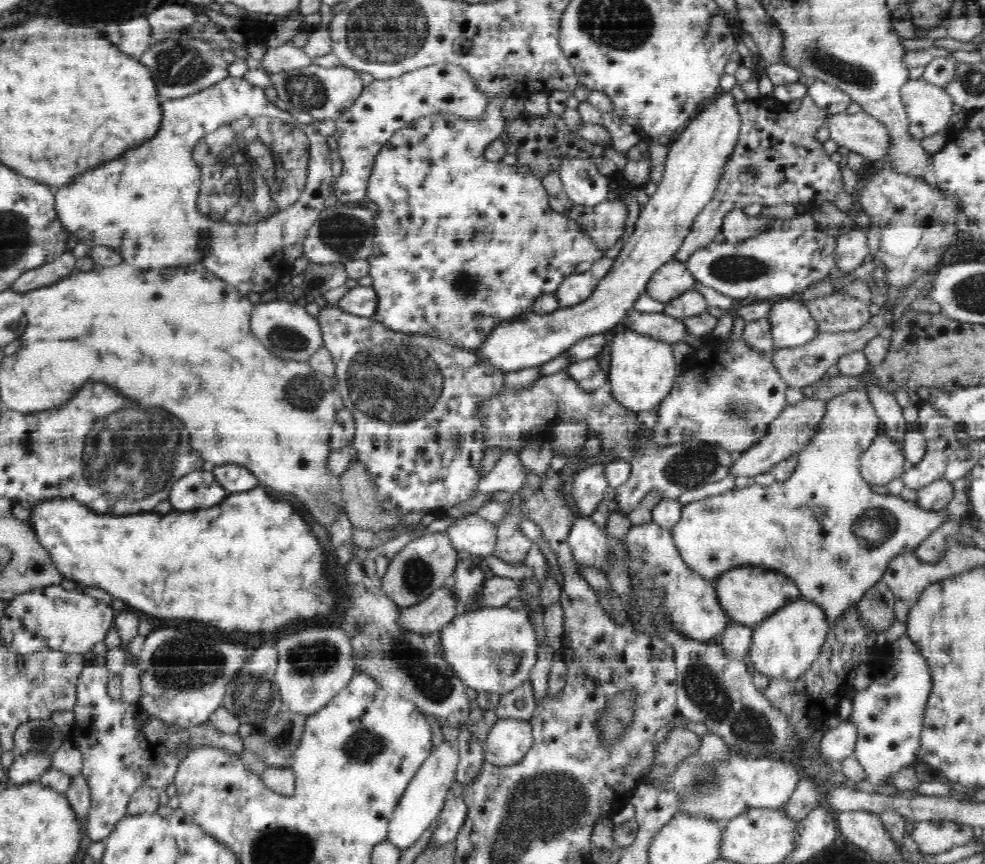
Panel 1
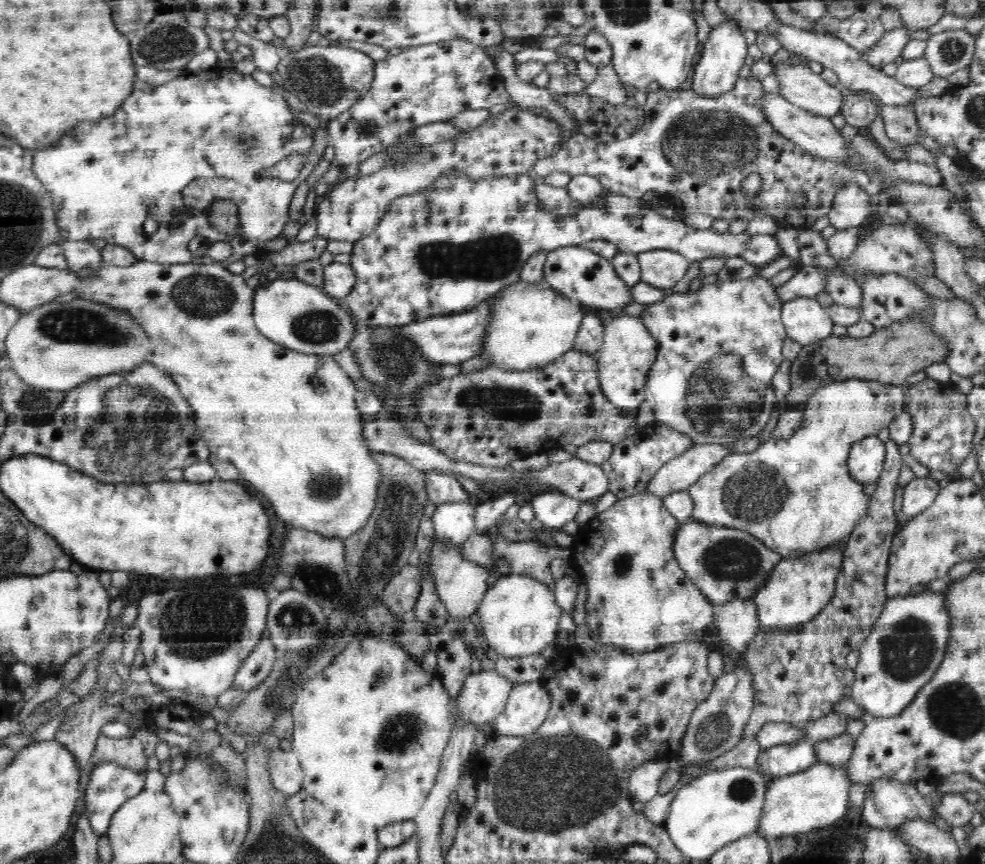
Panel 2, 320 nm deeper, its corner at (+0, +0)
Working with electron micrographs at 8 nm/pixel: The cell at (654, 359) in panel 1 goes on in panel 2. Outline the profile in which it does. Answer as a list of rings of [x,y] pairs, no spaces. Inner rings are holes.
[[[612,318],[603,330],[602,346],[593,354],[597,360],[600,388],[610,403],[624,411],[637,410],[645,400],[645,382],[656,358],[657,342],[640,318]]]

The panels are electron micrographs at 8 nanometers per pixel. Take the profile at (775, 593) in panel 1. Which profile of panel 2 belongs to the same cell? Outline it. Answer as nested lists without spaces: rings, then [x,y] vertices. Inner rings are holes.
[[[688,520],[676,530],[673,553],[680,568],[710,602],[724,604],[732,600],[754,598],[764,588],[771,570],[782,555],[769,549],[761,540],[736,528],[713,527]]]

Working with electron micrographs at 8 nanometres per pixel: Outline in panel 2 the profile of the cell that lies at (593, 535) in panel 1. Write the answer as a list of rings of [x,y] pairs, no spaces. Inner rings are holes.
[[[547,490],[536,494],[530,503],[538,521],[550,529],[560,530],[564,524],[576,520],[581,502],[562,492]]]

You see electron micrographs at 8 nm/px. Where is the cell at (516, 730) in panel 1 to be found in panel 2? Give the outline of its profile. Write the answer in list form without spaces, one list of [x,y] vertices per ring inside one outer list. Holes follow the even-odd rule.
[[[542,681],[515,684],[504,710],[495,718],[494,734],[532,735],[546,720],[552,697]]]

